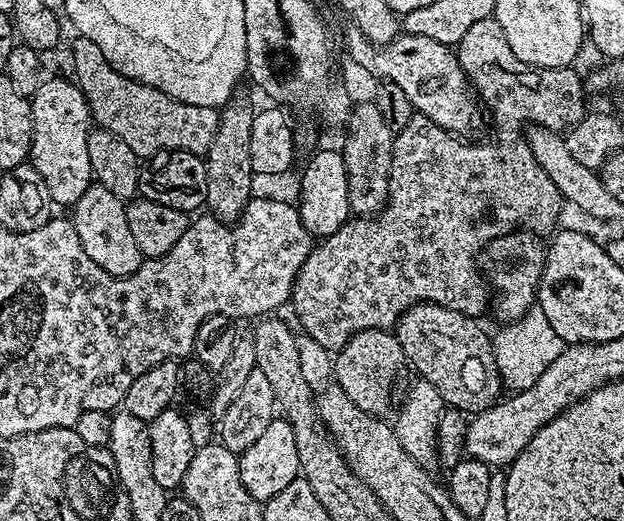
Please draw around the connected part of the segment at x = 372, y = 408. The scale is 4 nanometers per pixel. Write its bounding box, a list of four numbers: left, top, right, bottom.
[332,330,406,416]

